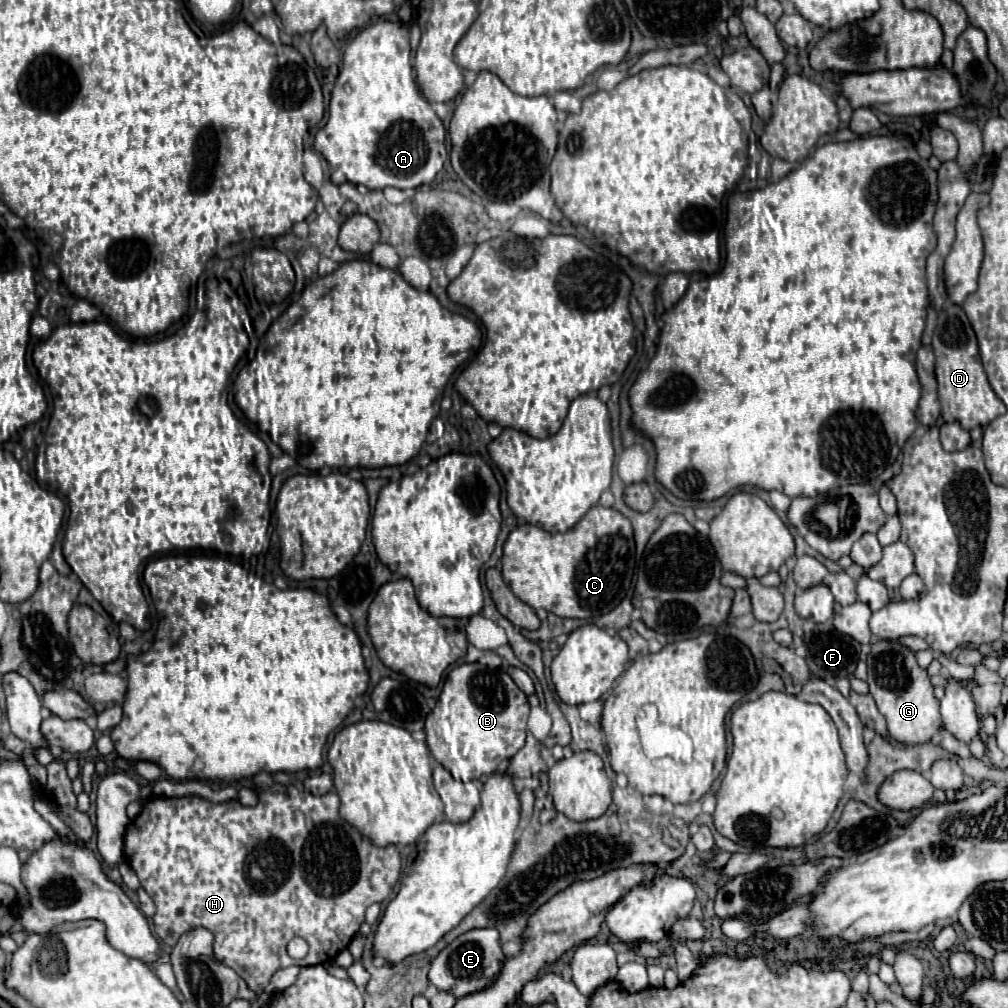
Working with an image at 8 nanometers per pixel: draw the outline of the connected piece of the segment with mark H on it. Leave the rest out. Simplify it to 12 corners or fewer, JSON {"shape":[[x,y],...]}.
{"shape":[[150,797],[124,857],[172,947],[262,995],[348,947],[400,877],[316,797]]}

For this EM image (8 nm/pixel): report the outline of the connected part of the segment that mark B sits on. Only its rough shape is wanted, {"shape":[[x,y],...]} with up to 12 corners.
{"shape":[[462,663],[426,745],[464,783],[524,747],[528,697],[504,669]]}

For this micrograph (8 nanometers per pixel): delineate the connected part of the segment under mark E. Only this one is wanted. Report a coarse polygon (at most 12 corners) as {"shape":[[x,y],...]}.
{"shape":[[494,927],[444,947],[428,979],[456,999],[484,989],[504,953]]}

